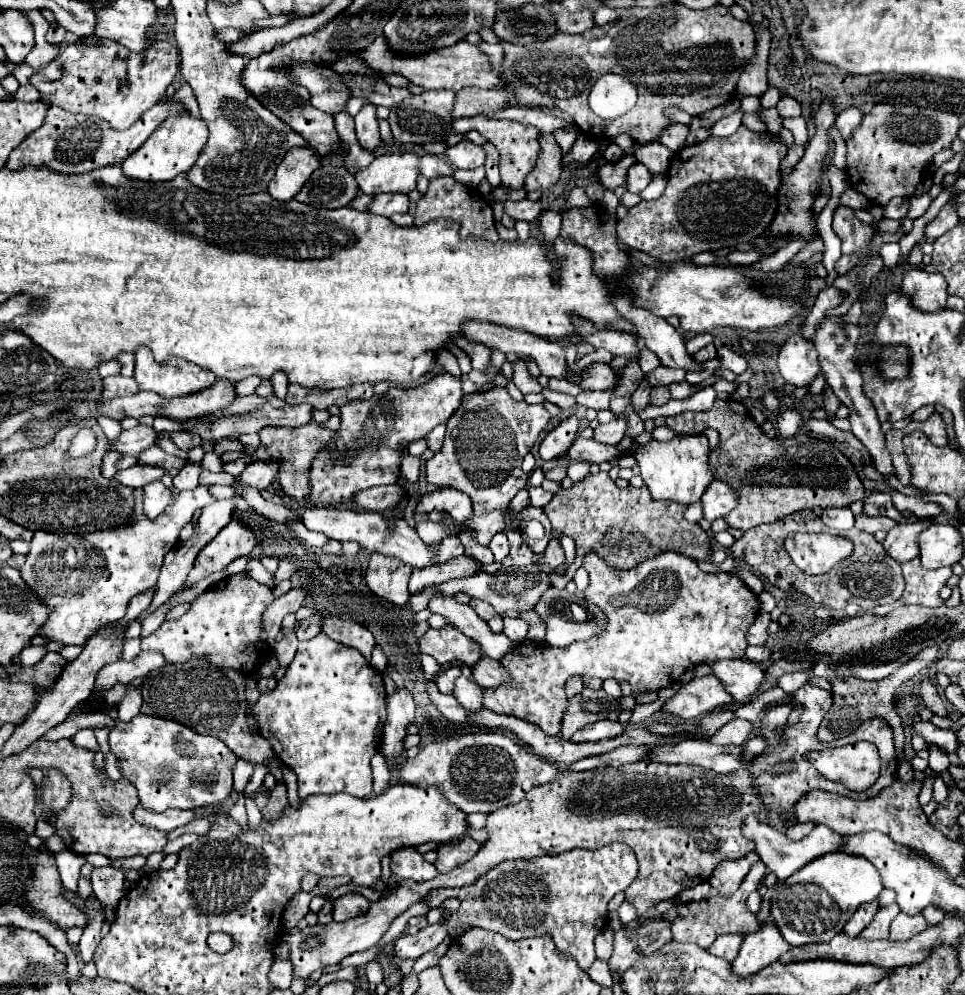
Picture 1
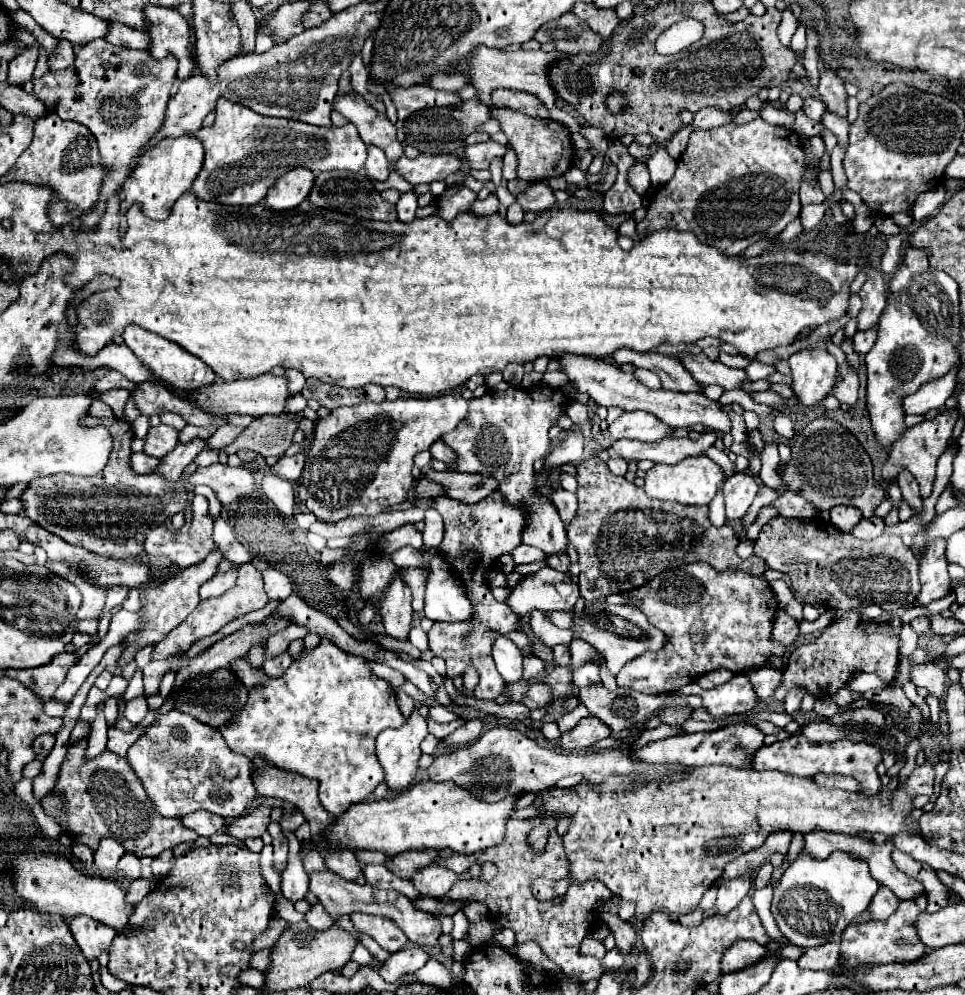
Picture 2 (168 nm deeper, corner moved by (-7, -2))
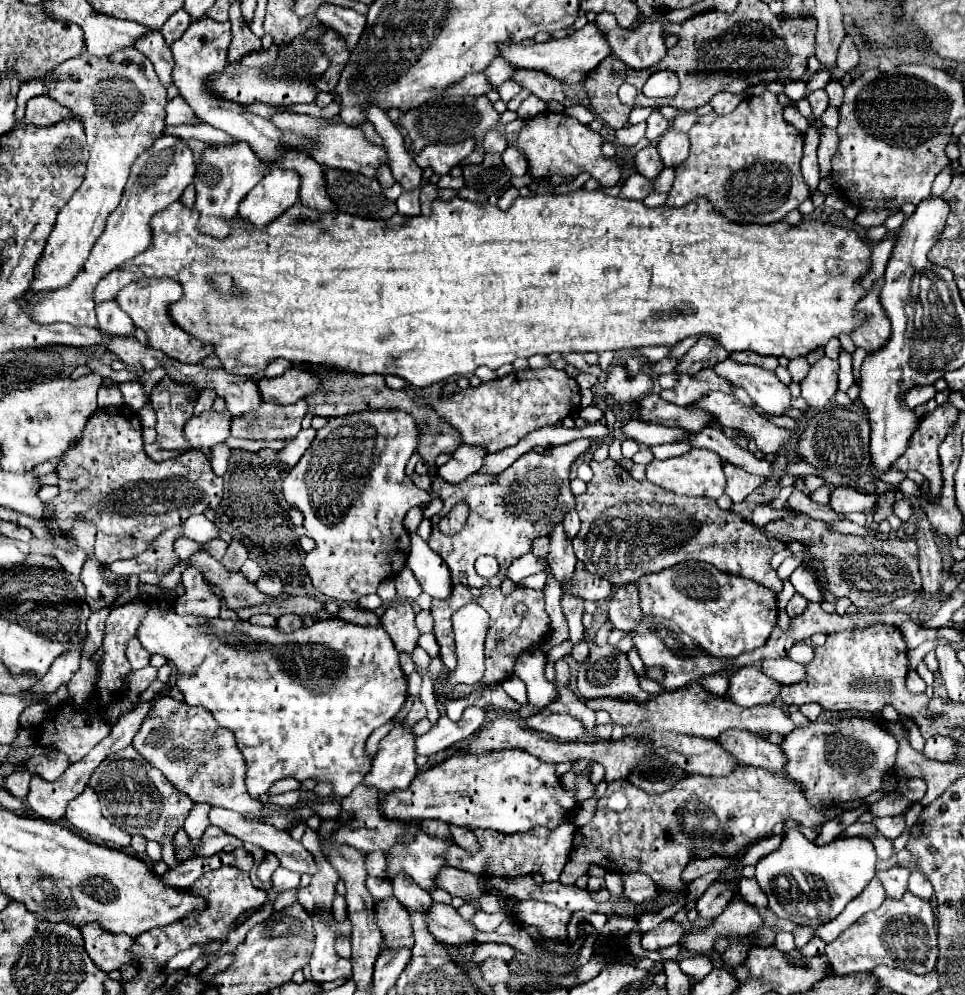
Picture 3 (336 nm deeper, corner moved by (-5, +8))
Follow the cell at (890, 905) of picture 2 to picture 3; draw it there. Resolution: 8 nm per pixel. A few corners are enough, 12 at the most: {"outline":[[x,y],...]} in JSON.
{"outline":[[906,867],[878,871],[886,897],[900,899],[906,893]]}

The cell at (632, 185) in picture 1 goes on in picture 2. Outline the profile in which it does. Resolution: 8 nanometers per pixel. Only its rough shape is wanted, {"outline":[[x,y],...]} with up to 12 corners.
{"outline":[[664,147],[648,157],[652,187],[674,177],[676,159]]}

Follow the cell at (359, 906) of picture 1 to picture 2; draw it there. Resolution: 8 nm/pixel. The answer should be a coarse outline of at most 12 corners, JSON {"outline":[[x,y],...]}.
{"outline":[[354,913],[368,933],[388,953],[410,945],[404,931],[386,917]]}

